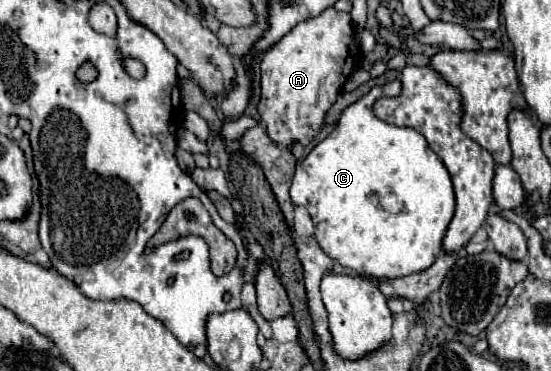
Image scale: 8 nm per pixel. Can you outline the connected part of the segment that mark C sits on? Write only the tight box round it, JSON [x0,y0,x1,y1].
[291,79,455,279]

